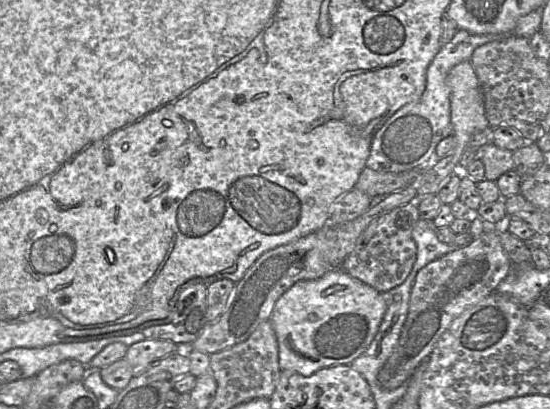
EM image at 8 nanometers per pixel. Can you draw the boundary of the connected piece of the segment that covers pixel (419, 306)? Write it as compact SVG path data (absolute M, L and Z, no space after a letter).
M505 222L503 226L488 226L487 230L480 237L474 239L469 246L443 255L418 272L411 291L409 311L399 337L398 346L377 375L378 382L383 389L393 390L405 384L417 367L428 358L452 322L466 309L496 292L498 285L506 279L513 263L501 245L500 234L504 229Z

